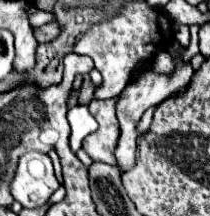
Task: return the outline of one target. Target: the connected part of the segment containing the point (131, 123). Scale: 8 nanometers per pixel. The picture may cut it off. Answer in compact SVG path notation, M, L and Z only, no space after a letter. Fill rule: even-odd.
M171 43L169 47L169 55L173 57L173 71L169 75L163 75L163 73L149 73L149 75L143 75L139 77L137 81L133 81L123 93L121 93L121 99L117 103L117 119L119 119L119 125L121 125L121 135L119 135L119 141L117 141L117 147L115 147L115 159L117 159L117 167L121 173L129 171L135 163L135 149L137 149L137 121L141 119L141 115L153 107L153 105L159 105L163 99L171 97L173 93L177 93L179 89L185 87L185 83L189 83L191 75L193 75L193 67L181 59L179 51L183 51L181 43Z

